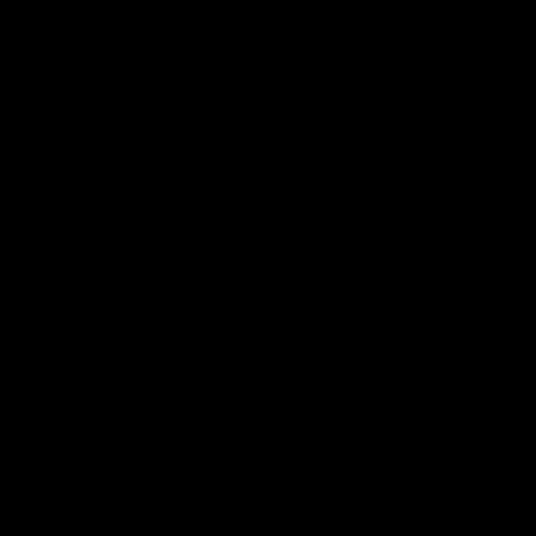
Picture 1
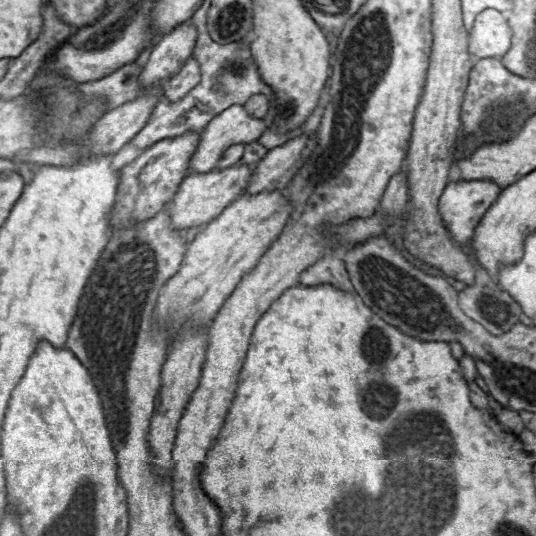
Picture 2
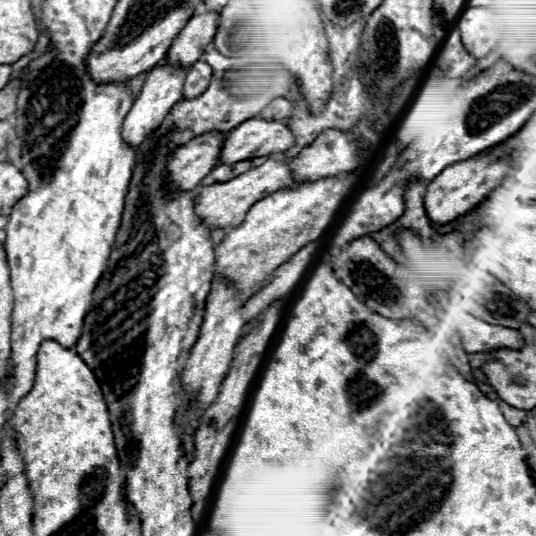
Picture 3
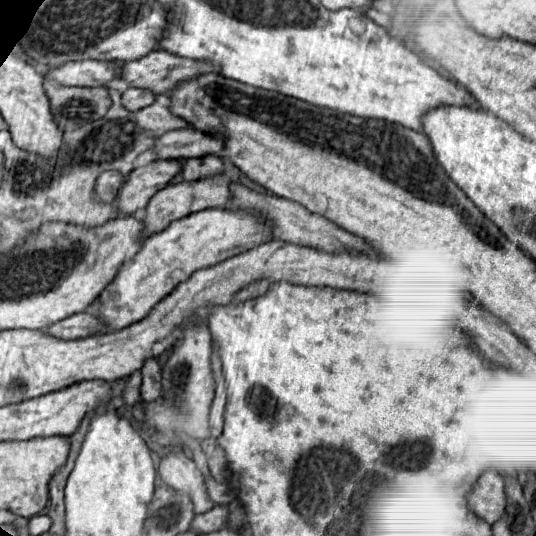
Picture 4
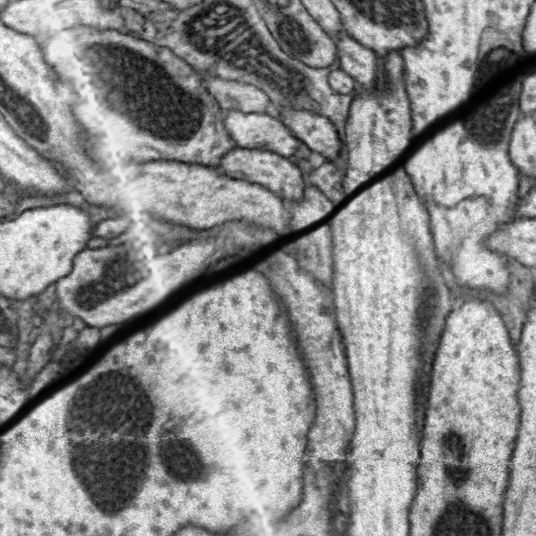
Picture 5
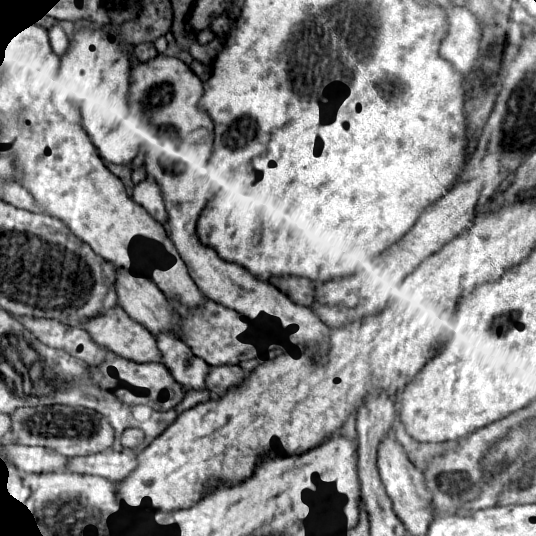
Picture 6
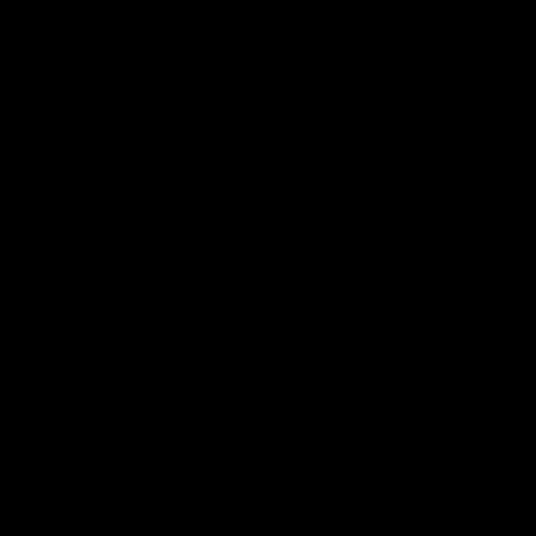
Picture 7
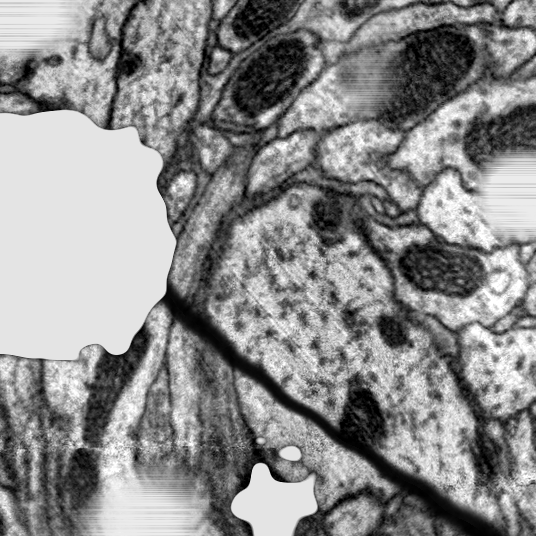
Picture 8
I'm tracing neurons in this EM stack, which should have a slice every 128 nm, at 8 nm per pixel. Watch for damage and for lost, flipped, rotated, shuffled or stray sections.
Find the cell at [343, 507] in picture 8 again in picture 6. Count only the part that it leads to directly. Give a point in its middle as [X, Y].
[460, 47]

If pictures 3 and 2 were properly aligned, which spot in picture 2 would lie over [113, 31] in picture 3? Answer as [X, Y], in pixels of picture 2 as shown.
[108, 22]

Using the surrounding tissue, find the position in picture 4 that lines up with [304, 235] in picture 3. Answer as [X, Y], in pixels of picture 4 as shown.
[217, 256]

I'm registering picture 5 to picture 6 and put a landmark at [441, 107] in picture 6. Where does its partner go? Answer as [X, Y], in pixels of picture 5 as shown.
[232, 482]

